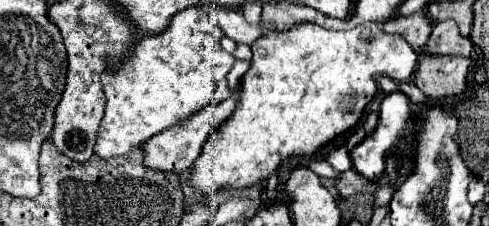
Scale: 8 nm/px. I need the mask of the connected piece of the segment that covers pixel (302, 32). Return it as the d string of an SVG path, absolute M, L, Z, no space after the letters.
M296 24L288 32L264 34L254 42L254 56L250 68L240 80L240 92L236 108L218 130L212 130L210 138L202 146L202 154L196 158L188 184L208 196L218 196L220 190L252 188L258 182L268 180L280 168L280 164L292 156L314 156L326 144L344 136L356 128L364 116L368 102L378 92L376 76L390 76L398 82L408 80L416 68L416 52L408 42L396 34L384 34L382 24L360 24L350 32L332 32L316 24Z

